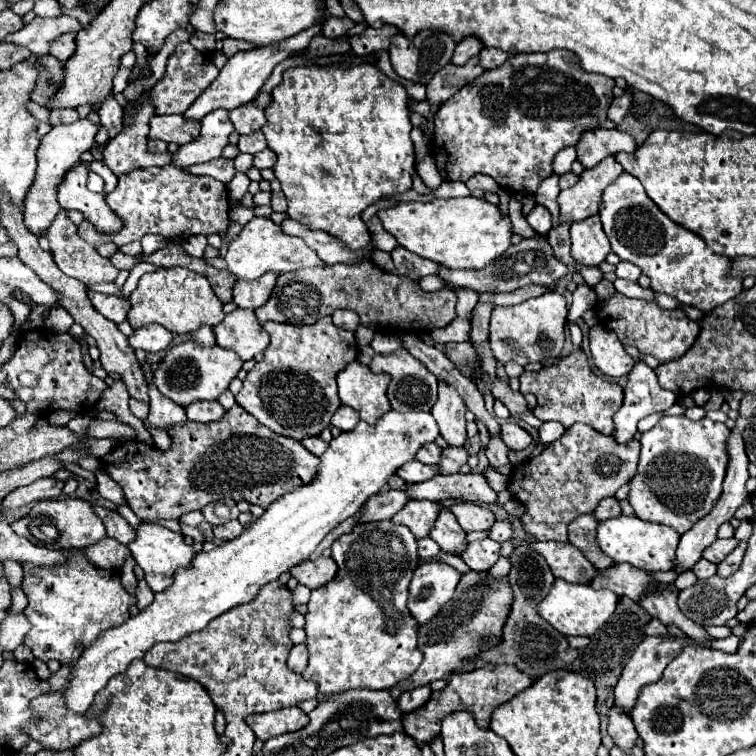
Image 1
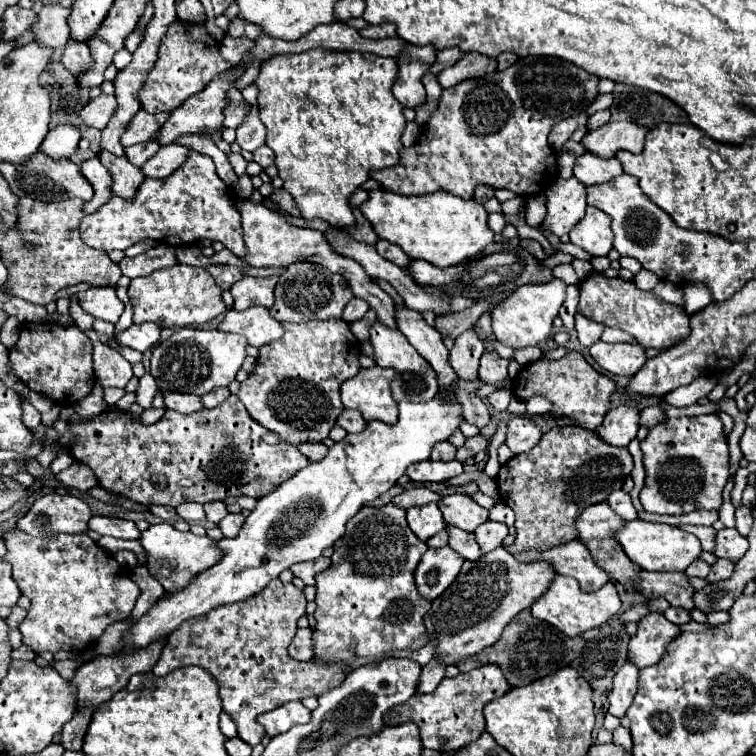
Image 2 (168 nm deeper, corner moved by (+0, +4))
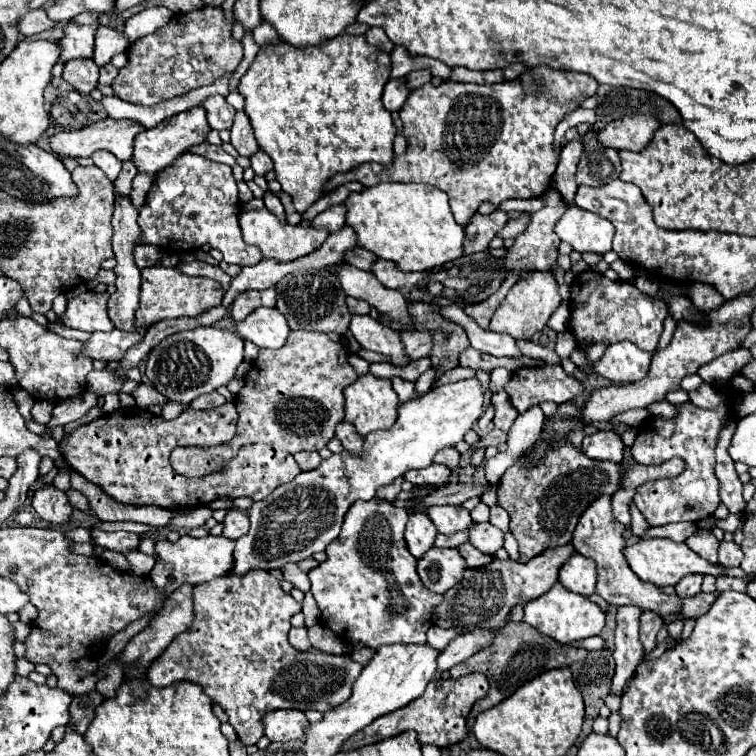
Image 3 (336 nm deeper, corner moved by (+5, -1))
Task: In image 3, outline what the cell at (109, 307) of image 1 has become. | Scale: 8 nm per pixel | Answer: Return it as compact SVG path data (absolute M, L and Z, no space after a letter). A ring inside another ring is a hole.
M83 292L67 302L67 310L59 320L69 326L83 332L107 332L113 330L113 322L107 316L107 300L109 294L97 294L97 292Z

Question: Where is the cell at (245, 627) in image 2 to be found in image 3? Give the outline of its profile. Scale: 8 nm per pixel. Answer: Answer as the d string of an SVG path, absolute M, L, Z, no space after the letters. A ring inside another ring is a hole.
M251 570L249 574L233 578L221 576L211 582L203 582L195 586L193 592L195 600L195 620L193 626L181 632L167 650L149 666L147 680L157 686L171 686L175 682L193 682L203 686L205 694L221 704L221 708L229 716L229 724L235 728L239 740L243 744L257 744L257 740L265 734L263 730L263 716L277 708L297 708L297 710L319 710L329 712L335 706L349 700L353 684L363 670L363 664L355 662L349 654L327 654L321 650L295 650L289 640L287 632L291 628L289 620L293 614L301 610L301 604L295 598L281 590L279 580L267 570Z

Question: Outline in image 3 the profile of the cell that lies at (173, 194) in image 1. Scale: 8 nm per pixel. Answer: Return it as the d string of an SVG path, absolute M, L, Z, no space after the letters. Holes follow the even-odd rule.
M185 152L175 158L171 166L155 174L147 202L139 212L139 228L143 232L141 242L155 244L169 252L187 252L201 246L211 246L217 248L223 254L223 260L229 264L255 266L263 260L263 254L257 246L243 240L239 228L239 210L241 204L231 166Z

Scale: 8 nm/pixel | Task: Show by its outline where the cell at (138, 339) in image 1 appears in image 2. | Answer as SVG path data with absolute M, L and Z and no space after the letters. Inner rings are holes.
M144 323L144 325L132 325L130 329L126 329L124 333L120 333L116 337L116 341L120 345L126 345L130 349L136 349L140 353L148 351L150 347L154 347L160 341L160 327L154 323Z

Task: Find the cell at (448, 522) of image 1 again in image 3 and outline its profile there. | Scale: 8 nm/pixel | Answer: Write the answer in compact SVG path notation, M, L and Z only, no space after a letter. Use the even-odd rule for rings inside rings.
M469 542L463 544L463 546L459 546L459 552L461 552L461 556L465 558L465 562L467 562L469 568L481 568L481 566L487 566L489 562L493 562L493 556L483 554L483 552L477 550L475 546L471 546Z

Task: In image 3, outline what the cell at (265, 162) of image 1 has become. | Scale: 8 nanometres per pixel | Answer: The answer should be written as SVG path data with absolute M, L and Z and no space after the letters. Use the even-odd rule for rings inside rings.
M259 150L259 152L255 152L255 154L251 156L251 168L253 168L255 174L263 176L263 174L267 174L269 170L273 170L273 162L271 162L271 158L269 158L263 150Z

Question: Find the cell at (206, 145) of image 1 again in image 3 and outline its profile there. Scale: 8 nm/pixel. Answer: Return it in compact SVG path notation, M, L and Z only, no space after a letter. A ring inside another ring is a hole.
M137 174L135 180L133 180L133 190L131 190L131 204L141 210L143 204L145 204L145 198L147 198L147 192L151 188L151 182L153 182L153 176L149 174Z

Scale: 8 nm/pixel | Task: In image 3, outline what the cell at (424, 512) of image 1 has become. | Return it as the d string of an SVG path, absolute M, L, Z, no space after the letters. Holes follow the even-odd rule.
M425 512L409 514L407 528L405 528L405 542L409 552L419 560L435 542L437 528L435 524L427 518Z

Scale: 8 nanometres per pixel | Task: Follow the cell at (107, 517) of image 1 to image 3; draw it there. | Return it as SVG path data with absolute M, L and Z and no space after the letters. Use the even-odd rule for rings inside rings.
M91 530L93 542L97 546L115 550L115 552L131 552L137 550L141 536L133 532L103 532L103 530Z

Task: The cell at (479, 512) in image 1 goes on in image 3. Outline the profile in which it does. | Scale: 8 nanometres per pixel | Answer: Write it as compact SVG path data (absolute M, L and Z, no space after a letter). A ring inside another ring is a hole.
M431 506L425 512L437 526L437 532L441 534L453 534L465 530L473 522L463 506Z

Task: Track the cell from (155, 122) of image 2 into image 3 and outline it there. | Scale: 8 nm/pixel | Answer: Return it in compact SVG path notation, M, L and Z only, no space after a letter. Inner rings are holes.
M101 118L81 130L57 132L49 146L57 156L89 158L97 150L107 150L125 162L133 156L133 138L141 130L139 122Z

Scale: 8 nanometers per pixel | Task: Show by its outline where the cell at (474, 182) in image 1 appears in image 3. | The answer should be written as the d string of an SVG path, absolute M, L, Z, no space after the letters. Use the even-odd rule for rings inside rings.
M495 210L489 216L475 214L471 218L471 222L465 226L465 242L463 242L465 254L475 254L475 252L487 250L491 238L495 238L497 230L503 228L508 220L509 218L503 210Z

